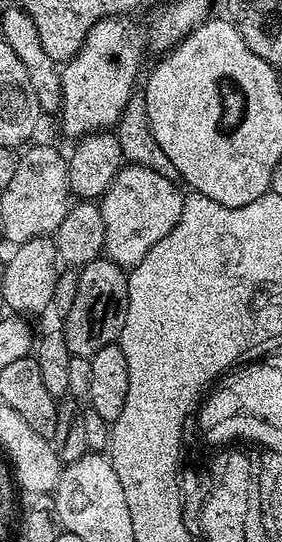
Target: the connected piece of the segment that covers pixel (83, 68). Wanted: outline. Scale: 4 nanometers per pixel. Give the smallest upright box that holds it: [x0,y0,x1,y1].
[57,16,145,140]

